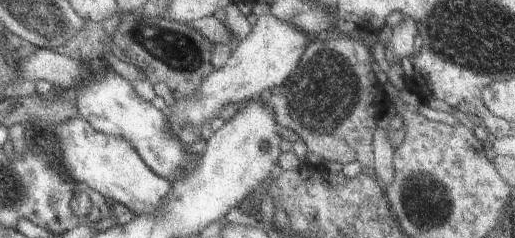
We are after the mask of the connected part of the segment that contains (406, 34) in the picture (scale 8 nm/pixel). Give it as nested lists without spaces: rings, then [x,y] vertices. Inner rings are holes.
[[[405,16],[403,21],[393,30],[389,45],[383,47],[386,50],[386,59],[398,60],[399,63],[408,64],[415,53],[415,37],[418,35],[417,23],[410,17]]]

